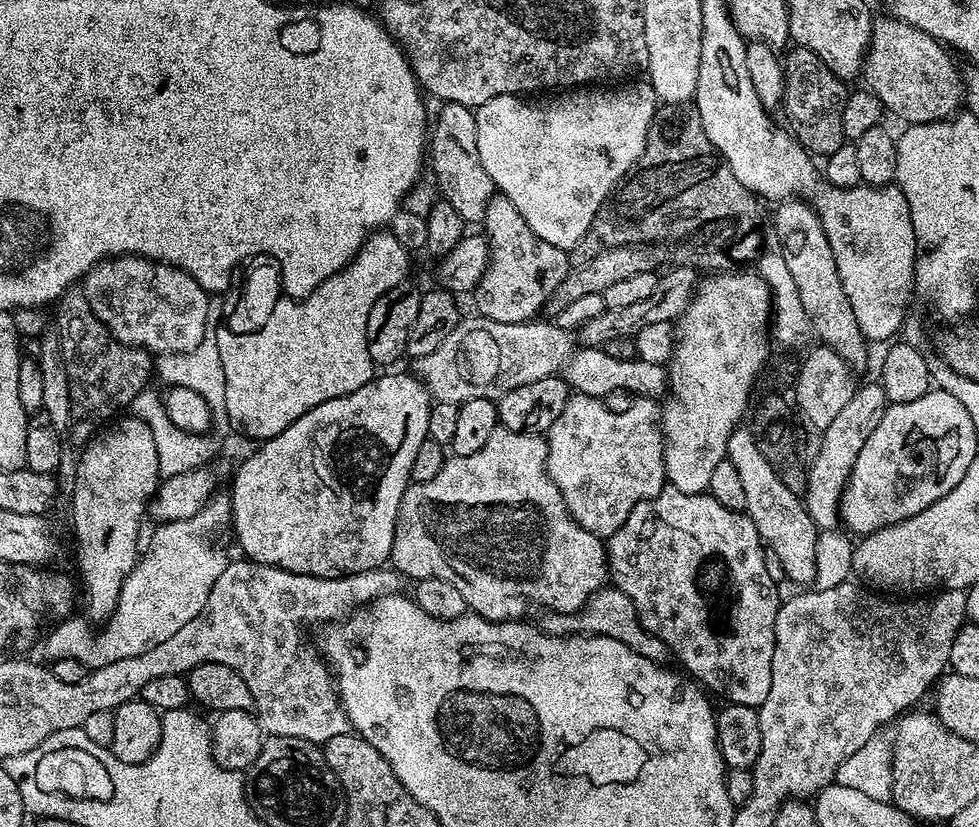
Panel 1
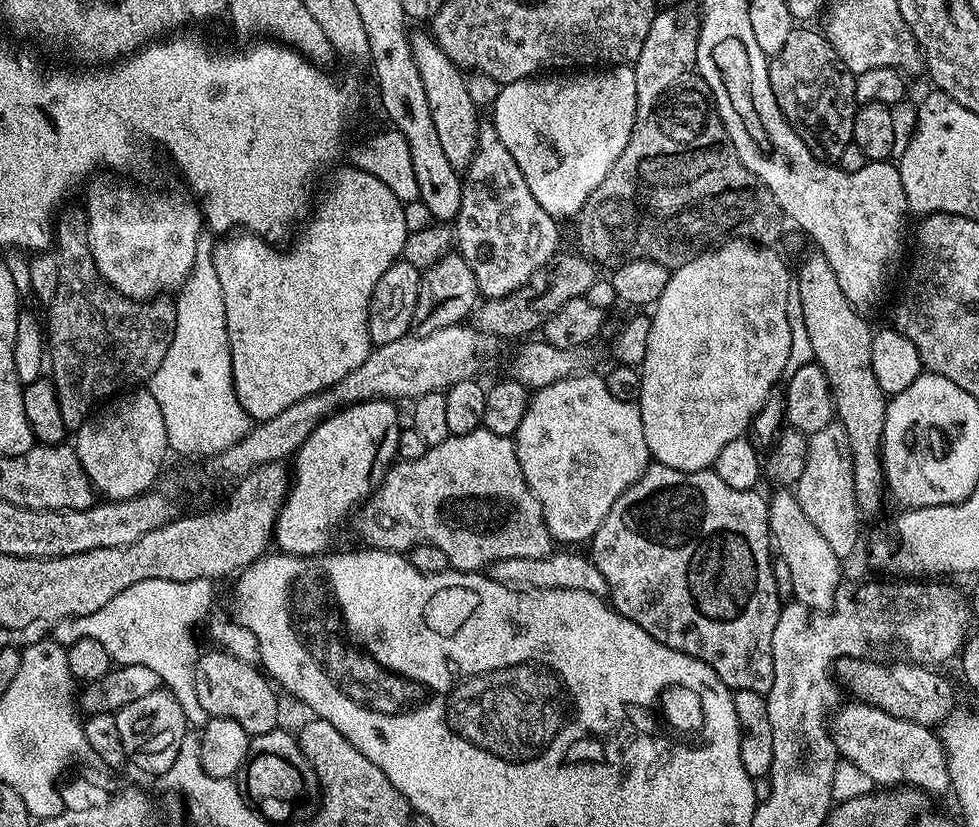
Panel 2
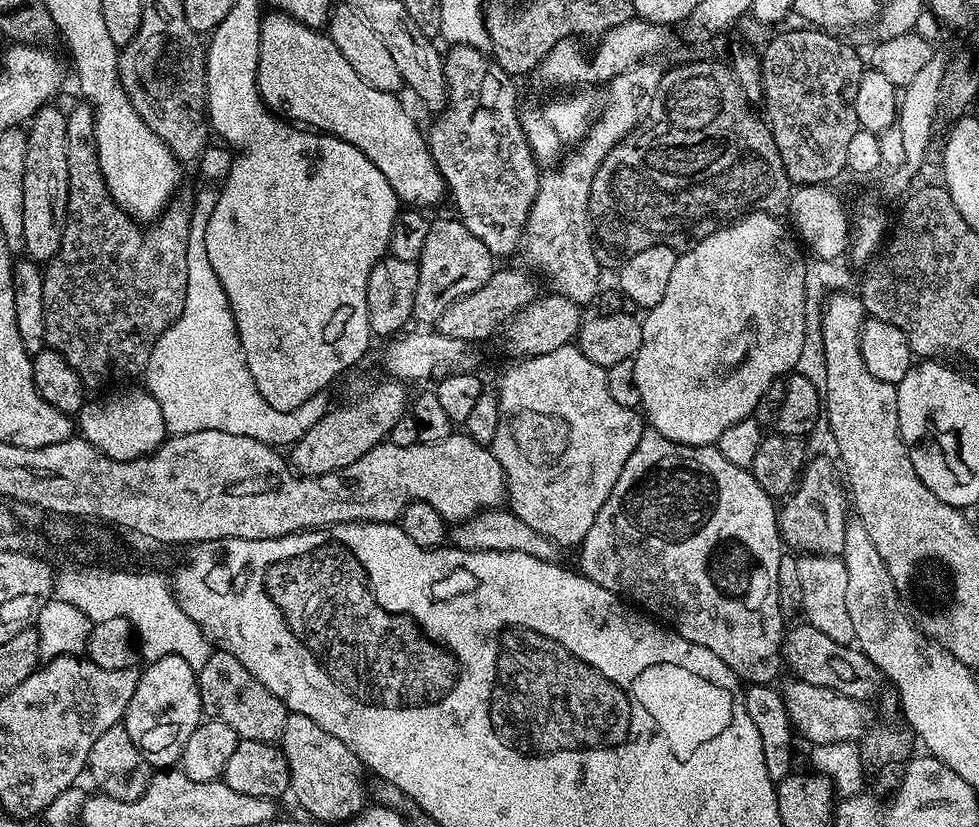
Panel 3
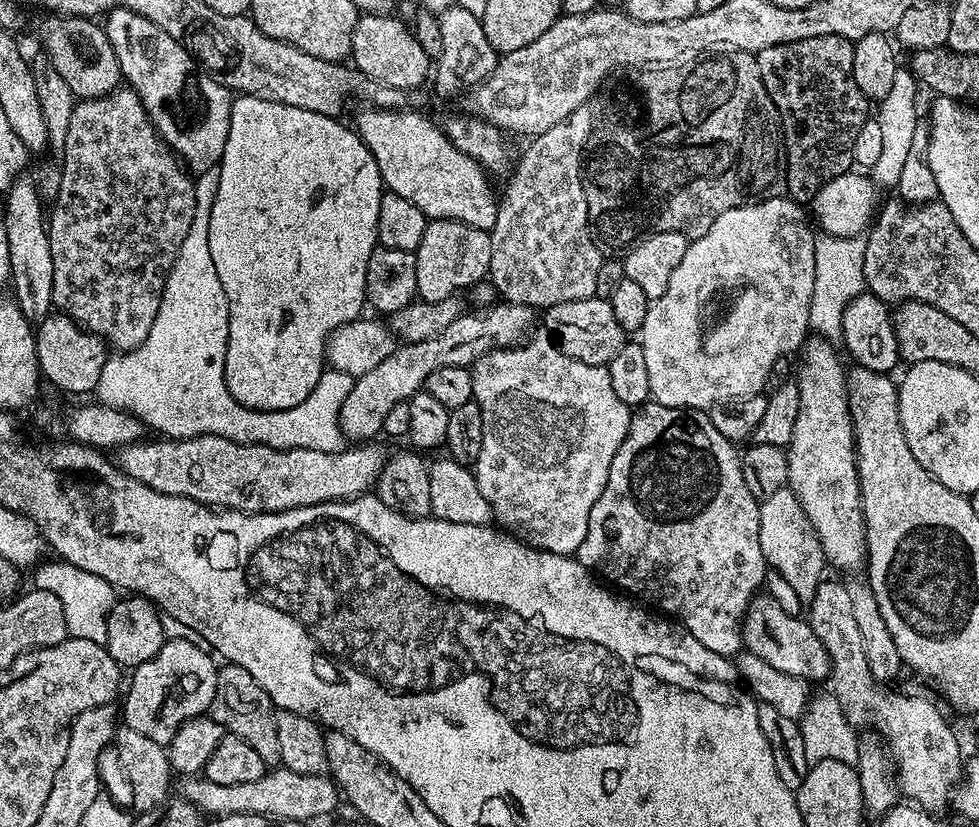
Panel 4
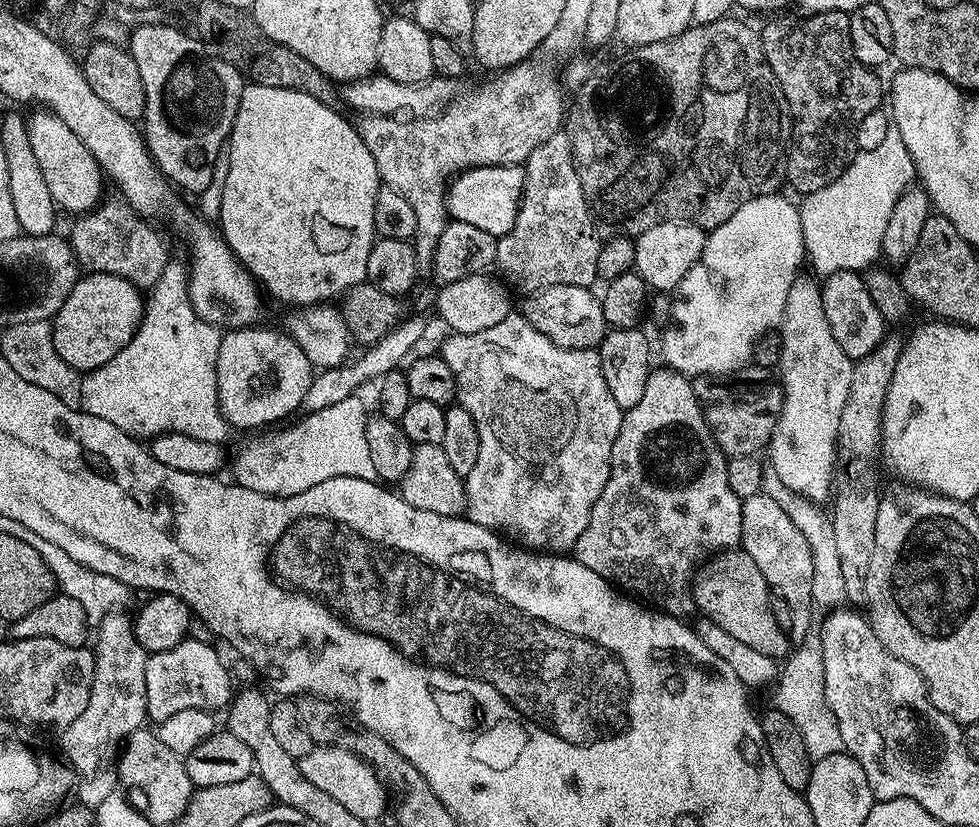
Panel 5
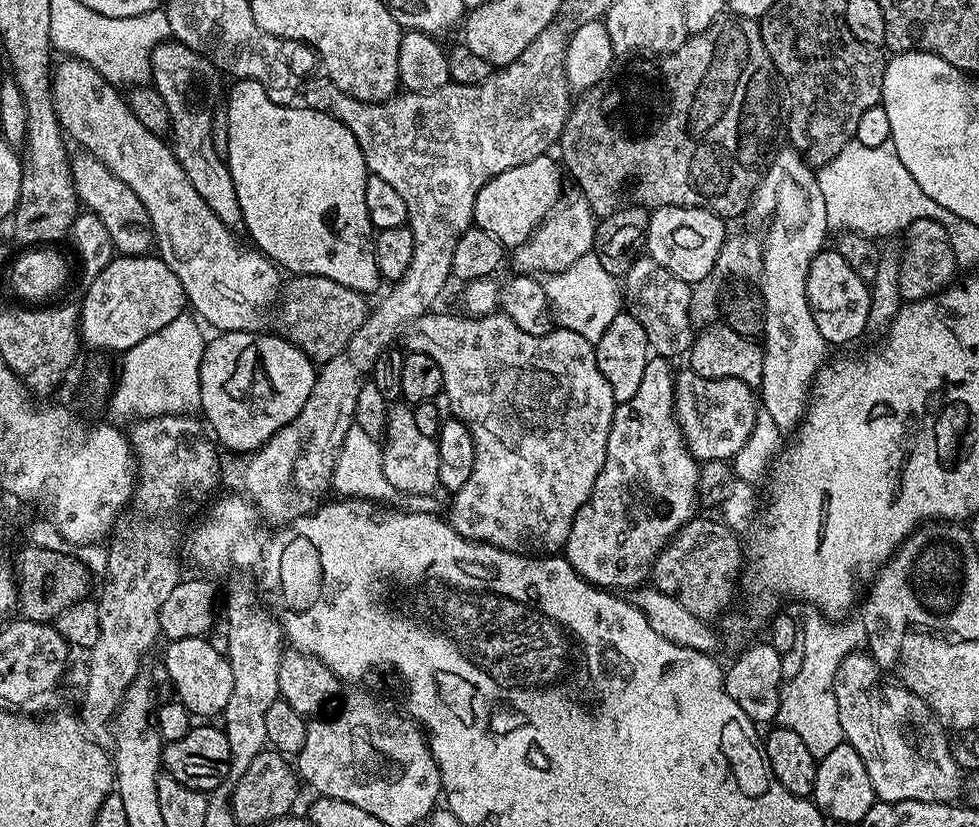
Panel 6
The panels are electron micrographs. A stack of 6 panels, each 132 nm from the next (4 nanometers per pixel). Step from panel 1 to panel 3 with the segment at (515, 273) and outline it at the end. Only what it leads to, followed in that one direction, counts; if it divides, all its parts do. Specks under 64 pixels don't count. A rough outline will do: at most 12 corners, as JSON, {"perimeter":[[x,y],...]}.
{"perimeter":[[453,44],[428,153],[493,258],[521,247],[541,169],[517,81]]}

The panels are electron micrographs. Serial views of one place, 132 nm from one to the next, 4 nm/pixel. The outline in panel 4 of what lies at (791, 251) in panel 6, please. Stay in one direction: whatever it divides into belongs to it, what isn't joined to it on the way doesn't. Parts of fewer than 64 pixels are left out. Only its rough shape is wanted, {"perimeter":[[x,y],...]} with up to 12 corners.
{"perimeter":[[805,339],[787,487],[829,565],[868,543],[848,377]]}

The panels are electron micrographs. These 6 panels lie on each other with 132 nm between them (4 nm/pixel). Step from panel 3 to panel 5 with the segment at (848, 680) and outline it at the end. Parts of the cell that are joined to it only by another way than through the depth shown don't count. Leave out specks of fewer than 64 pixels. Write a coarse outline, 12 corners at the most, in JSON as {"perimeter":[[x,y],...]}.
{"perimeter":[[717,551],[695,573],[707,619],[767,656],[789,655],[762,570]]}

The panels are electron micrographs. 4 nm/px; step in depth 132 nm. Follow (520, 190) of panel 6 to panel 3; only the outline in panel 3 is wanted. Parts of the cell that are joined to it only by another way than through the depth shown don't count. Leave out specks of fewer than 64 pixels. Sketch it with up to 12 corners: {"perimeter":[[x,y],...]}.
{"perimeter":[[285,12],[260,21],[256,84],[289,121],[353,144],[405,205],[446,185],[425,133]]}

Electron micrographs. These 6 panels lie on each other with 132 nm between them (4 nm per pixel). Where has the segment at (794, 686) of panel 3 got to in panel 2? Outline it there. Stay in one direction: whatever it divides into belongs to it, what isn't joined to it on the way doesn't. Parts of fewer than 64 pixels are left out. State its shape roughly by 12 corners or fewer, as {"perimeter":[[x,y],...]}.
{"perimeter":[[841,703],[832,741],[876,786],[951,789],[929,725]]}

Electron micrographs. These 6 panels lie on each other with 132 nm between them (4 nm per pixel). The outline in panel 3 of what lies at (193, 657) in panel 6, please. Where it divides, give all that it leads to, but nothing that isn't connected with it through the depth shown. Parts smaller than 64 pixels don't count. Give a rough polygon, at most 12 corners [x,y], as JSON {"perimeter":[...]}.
{"perimeter":[[163,656],[122,723],[153,769],[179,761],[202,719],[198,672]]}

